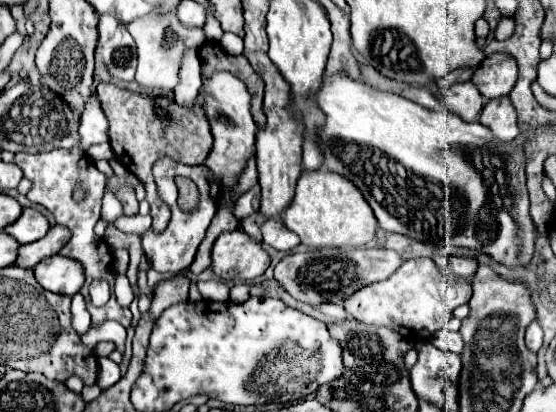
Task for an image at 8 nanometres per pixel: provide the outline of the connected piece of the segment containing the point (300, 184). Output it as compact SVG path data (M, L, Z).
M317 169L317 171L301 171L301 177L297 181L297 191L289 207L279 215L283 225L297 233L301 237L301 243L313 249L323 249L323 247L363 247L375 237L377 229L377 219L373 217L373 211L369 209L369 203L365 197L361 197L361 191L351 181L345 181L339 173L329 173L327 169Z

